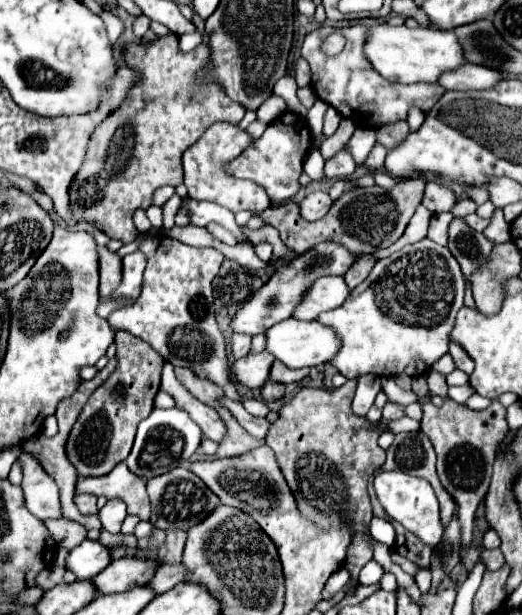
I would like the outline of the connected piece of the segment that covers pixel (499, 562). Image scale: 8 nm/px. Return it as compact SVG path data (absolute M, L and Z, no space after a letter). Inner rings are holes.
M493 549L493 551L483 551L481 553L481 559L485 561L487 569L501 569L505 565L505 557L501 555L499 549Z

